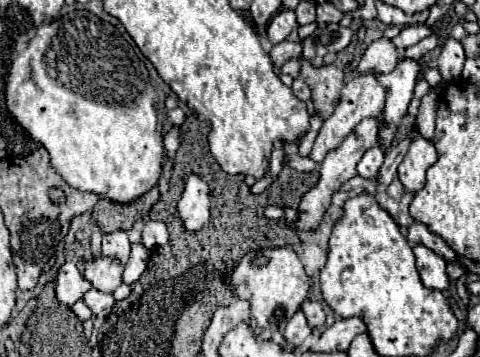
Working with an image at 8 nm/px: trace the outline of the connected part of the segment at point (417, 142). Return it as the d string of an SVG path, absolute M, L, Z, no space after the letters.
M415 125L409 129L409 133L413 135L413 141L399 165L399 181L407 191L417 193L425 183L425 171L437 161L437 151L435 145L425 139Z

